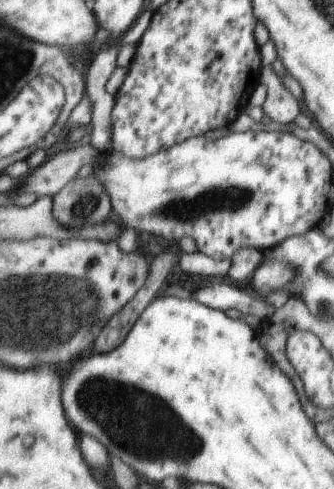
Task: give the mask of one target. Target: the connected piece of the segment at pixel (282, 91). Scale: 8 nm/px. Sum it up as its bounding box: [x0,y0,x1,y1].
[261,65,299,123]

